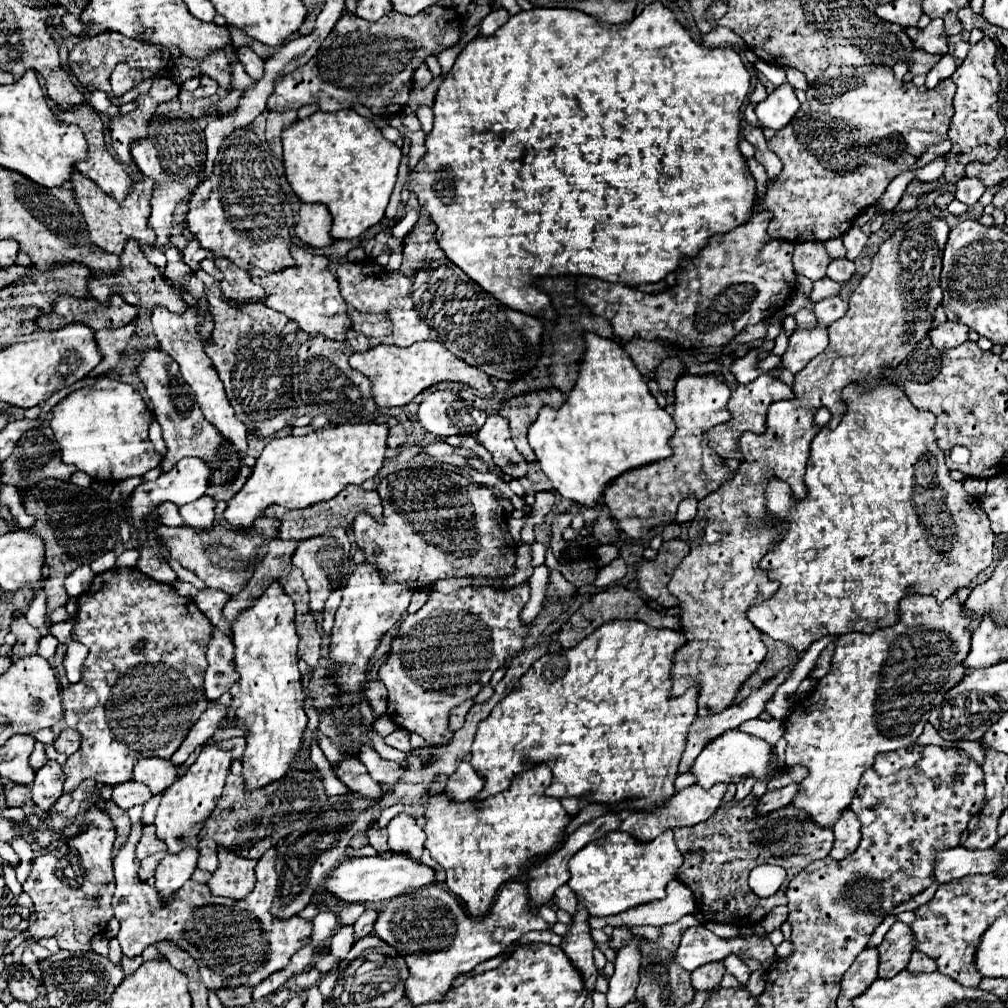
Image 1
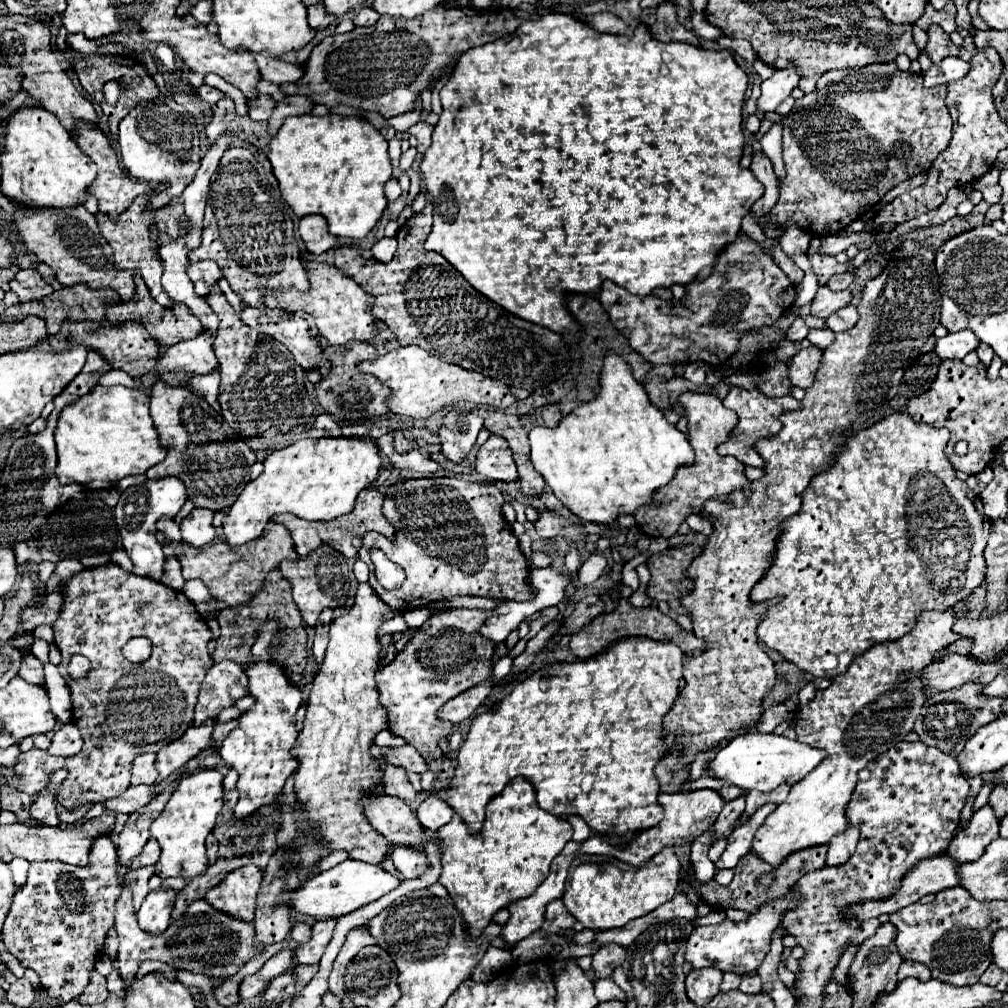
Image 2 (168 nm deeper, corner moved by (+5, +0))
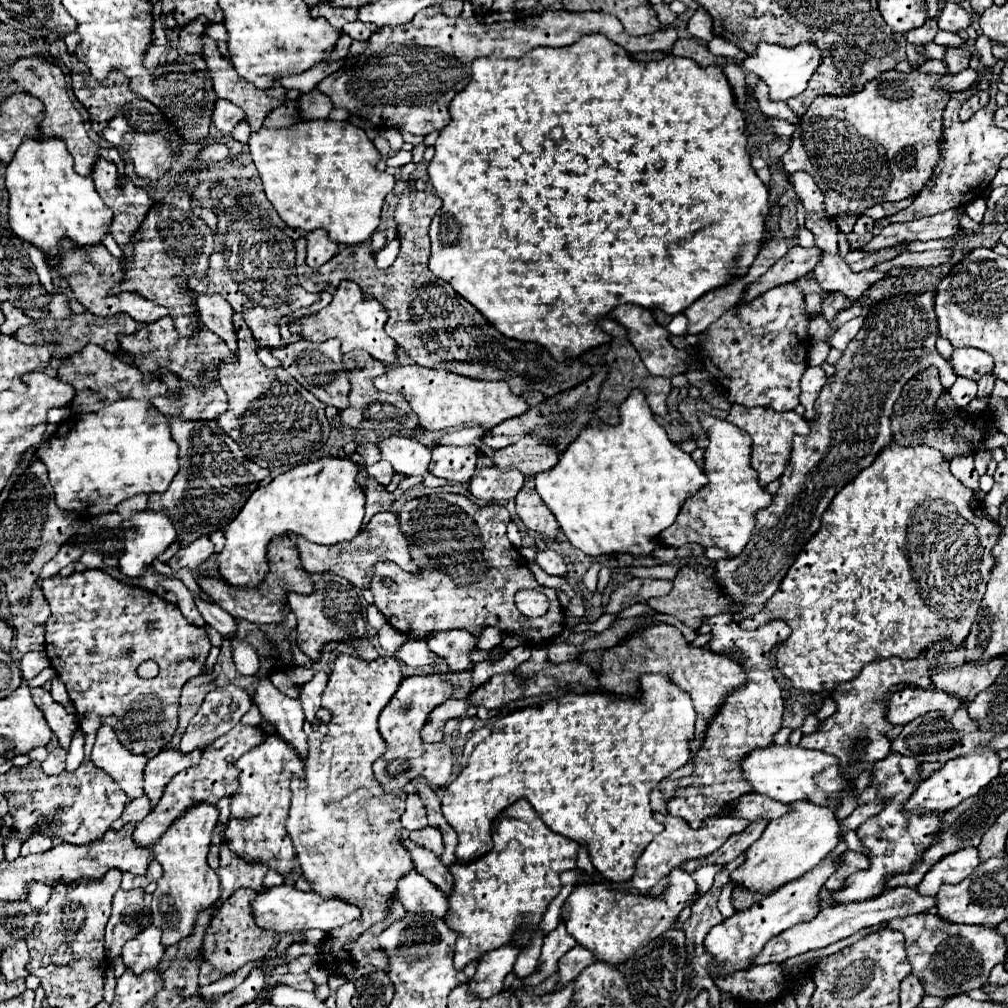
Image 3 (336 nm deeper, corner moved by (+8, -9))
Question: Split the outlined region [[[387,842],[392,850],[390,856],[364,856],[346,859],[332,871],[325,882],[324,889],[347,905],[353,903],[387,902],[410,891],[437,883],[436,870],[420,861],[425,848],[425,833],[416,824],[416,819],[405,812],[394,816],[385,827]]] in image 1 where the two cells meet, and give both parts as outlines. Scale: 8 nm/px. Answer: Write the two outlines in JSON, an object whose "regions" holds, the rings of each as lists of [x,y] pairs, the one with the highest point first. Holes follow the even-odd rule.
{"regions":[[[[401,812],[388,822],[385,829],[390,850],[420,860],[425,848],[425,833],[423,828],[416,824],[416,819]]],[[[391,852],[390,856],[364,856],[346,859],[332,871],[325,882],[324,889],[347,905],[353,903],[387,902],[410,891],[437,883],[436,870],[423,864],[420,860]]]]}

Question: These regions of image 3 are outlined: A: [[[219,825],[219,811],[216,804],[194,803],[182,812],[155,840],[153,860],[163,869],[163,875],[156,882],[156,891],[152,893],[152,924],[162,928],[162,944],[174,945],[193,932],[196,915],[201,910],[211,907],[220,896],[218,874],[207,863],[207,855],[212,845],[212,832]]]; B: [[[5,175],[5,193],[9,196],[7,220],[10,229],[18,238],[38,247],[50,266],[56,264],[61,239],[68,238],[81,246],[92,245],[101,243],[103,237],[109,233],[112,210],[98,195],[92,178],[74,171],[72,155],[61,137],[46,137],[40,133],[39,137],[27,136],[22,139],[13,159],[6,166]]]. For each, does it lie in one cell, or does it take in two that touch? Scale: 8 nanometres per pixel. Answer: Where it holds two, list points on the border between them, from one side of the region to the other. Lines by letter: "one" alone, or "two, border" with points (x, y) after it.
A: one
B: one

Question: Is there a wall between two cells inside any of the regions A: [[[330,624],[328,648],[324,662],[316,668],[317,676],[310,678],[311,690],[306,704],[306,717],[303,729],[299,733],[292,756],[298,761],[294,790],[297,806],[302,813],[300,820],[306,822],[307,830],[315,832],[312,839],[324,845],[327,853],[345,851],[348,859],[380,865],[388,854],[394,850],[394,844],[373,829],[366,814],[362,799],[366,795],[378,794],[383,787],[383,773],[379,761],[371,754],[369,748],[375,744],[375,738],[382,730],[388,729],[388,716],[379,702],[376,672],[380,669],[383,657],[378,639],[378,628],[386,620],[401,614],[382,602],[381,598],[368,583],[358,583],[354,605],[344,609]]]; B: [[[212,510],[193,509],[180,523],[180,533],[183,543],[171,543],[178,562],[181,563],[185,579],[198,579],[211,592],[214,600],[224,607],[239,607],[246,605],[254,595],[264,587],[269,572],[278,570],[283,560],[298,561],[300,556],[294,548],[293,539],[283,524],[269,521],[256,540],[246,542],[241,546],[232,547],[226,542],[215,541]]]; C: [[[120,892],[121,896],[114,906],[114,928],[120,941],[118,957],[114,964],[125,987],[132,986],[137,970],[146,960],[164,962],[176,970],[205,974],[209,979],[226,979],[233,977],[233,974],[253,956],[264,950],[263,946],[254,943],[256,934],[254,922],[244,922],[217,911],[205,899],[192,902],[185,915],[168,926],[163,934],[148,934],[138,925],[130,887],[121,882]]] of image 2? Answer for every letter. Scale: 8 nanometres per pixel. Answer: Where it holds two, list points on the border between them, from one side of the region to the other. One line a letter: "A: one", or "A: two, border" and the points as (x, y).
A: one
B: two, border (214, 541), (199, 547), (186, 542), (183, 543)
C: one

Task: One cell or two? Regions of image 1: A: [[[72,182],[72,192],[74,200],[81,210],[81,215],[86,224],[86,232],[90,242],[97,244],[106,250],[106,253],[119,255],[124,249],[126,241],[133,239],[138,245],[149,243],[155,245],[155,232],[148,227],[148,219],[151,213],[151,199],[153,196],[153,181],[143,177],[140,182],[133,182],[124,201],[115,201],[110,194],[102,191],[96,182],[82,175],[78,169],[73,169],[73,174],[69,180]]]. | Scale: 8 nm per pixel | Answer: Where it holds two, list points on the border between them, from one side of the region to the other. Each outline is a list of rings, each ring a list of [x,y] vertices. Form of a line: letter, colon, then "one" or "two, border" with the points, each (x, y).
A: one

